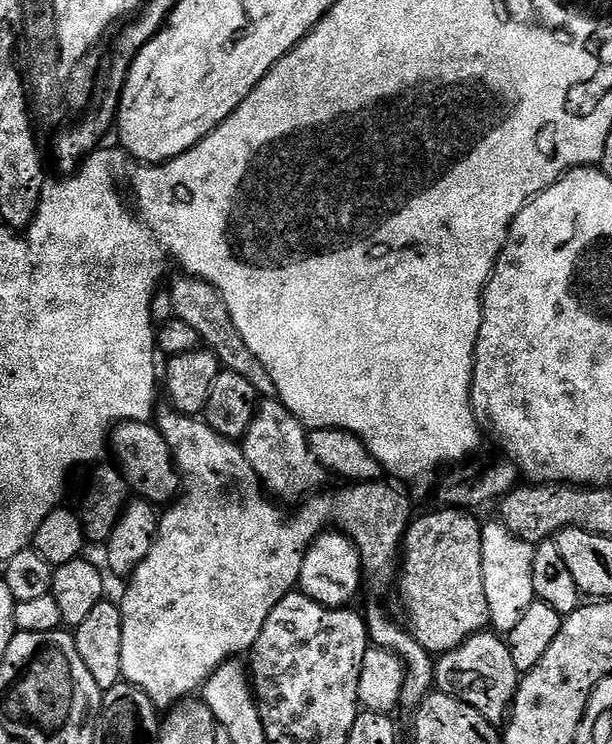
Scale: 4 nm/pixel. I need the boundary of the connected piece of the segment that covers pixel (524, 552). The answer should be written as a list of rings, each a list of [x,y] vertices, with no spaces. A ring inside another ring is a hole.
[[[502,522],[485,523],[482,534],[482,578],[486,586],[488,619],[497,633],[506,634],[518,626],[522,614],[531,604],[537,603],[534,594],[534,554],[533,545],[519,540]]]

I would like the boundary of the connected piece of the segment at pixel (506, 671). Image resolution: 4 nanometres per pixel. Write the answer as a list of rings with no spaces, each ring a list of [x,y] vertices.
[[[485,630],[466,638],[454,650],[439,653],[434,664],[434,688],[474,706],[482,718],[500,726],[509,715],[521,675],[514,666],[514,658],[510,658],[507,643],[495,631]]]

